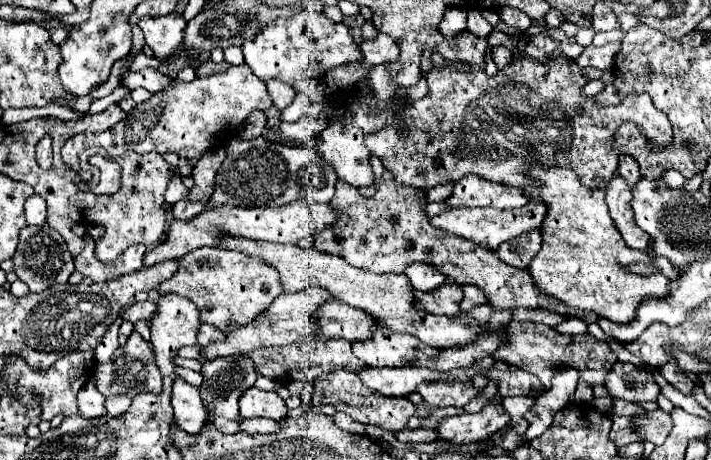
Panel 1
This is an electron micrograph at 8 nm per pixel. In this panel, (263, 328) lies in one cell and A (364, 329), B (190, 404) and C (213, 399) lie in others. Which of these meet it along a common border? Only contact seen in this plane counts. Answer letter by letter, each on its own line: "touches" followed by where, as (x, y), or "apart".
A: touches (317, 314)
B: apart
C: touches (223, 356)

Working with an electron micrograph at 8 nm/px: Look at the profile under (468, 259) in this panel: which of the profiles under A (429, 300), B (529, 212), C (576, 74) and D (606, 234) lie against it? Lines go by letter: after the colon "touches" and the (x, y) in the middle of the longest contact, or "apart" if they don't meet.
A: touches (454, 281)
B: touches (460, 236)
C: touches (401, 182)
D: touches (539, 289)

